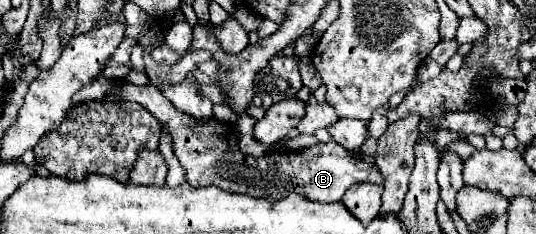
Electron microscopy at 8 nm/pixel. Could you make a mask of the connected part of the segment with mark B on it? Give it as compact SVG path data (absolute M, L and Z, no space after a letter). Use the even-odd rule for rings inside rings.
M148 83L144 87L138 85L122 85L112 89L108 95L118 95L122 101L136 101L144 109L148 109L162 125L168 127L174 141L174 153L186 171L186 181L192 187L208 187L216 185L230 193L244 193L250 197L262 197L268 201L280 201L292 193L304 195L312 201L322 203L336 203L342 199L346 189L354 183L376 183L384 185L384 177L376 165L366 163L364 159L356 157L354 153L346 151L342 145L318 143L304 151L274 151L266 153L264 157L246 157L238 151L238 139L232 125L222 121L210 121L206 127L196 127L190 117L180 117L162 91ZM230 167L234 167L230 171Z

